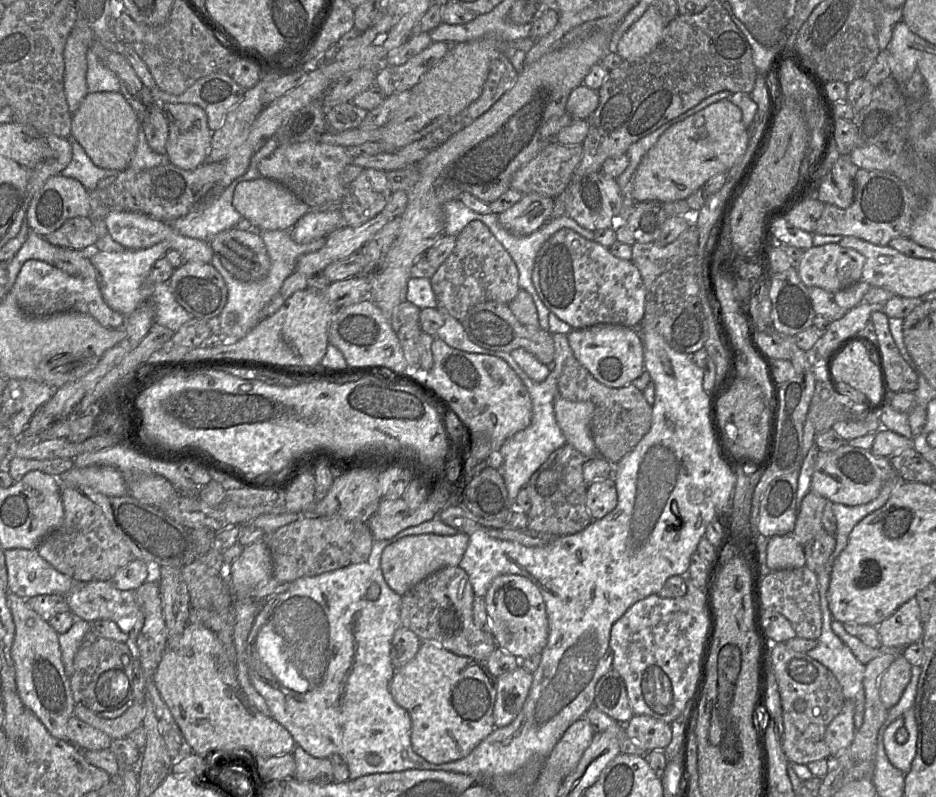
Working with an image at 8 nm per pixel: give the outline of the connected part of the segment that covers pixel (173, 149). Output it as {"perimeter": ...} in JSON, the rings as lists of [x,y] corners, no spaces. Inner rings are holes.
{"perimeter":[[[160,103],[160,107],[169,124],[165,152],[168,161],[184,170],[192,170],[205,163],[213,135],[205,110],[187,103]]]}

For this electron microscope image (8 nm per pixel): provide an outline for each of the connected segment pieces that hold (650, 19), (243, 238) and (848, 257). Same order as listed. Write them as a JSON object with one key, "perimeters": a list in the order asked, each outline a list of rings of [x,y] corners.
{"perimeters":[[[[650,5],[622,35],[616,53],[623,60],[635,60],[648,55],[661,42],[666,26],[656,6]]],[[[254,229],[223,230],[210,239],[210,245],[223,267],[238,280],[252,282],[267,276],[270,259],[262,238]]],[[[828,243],[805,250],[797,264],[797,271],[801,281],[807,287],[820,287],[836,293],[861,280],[865,261],[865,256],[855,249],[840,246],[837,243]]]]}

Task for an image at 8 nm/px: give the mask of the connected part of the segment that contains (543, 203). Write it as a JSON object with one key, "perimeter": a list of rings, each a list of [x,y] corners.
{"perimeter":[[[528,193],[511,208],[498,215],[500,224],[517,235],[529,235],[546,222],[553,213],[555,199],[538,193]]]}

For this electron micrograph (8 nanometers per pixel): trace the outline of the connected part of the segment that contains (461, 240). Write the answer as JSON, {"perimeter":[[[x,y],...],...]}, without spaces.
{"perimeter":[[[481,221],[470,222],[456,238],[454,250],[431,278],[431,286],[439,304],[458,321],[462,321],[472,307],[485,301],[509,305],[519,292],[519,272],[507,250]]]}

